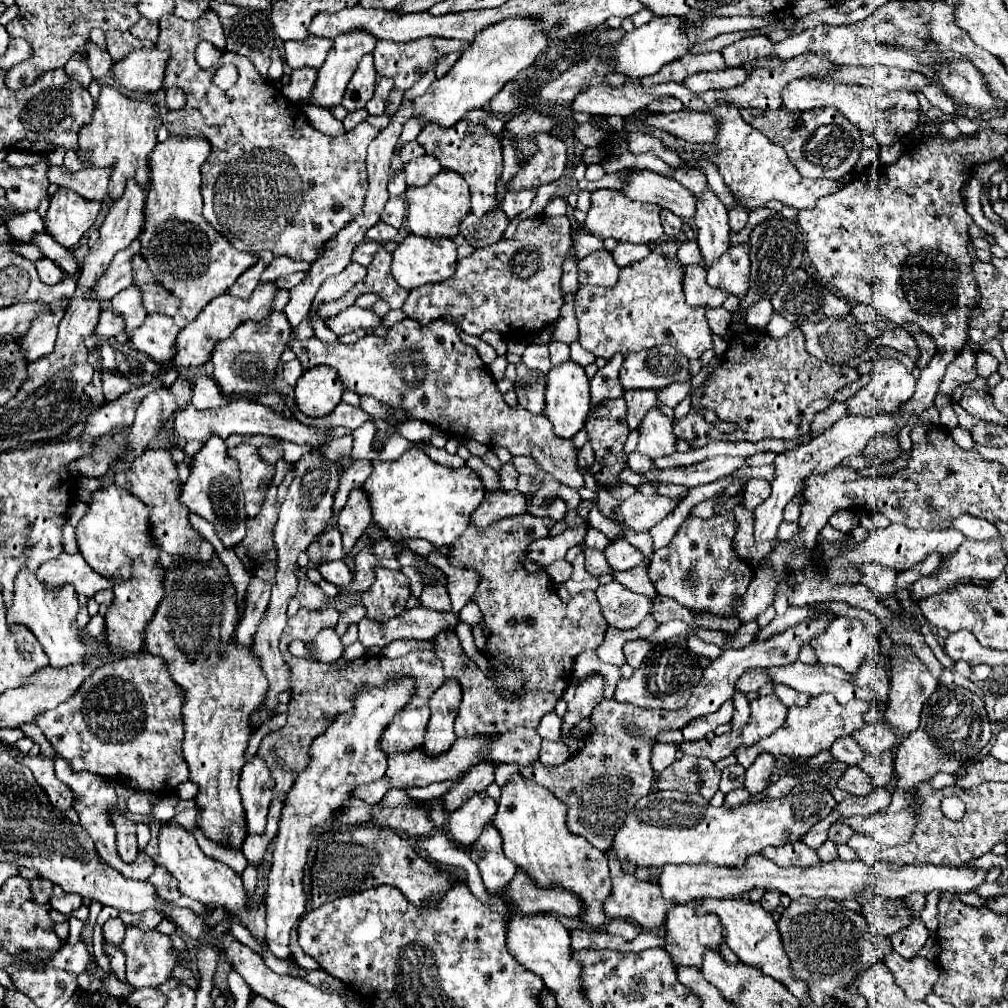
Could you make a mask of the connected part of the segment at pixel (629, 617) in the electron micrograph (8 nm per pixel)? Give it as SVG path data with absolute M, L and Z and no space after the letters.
M618 581L600 585L596 597L608 625L616 629L636 629L652 609L650 597L634 593Z

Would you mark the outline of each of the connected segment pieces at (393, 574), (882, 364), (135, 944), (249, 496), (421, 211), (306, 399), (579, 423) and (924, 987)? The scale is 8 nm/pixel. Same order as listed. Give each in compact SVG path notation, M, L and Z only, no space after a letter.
M376 567L374 571L376 571L376 581L372 583L372 587L368 591L362 593L362 603L366 607L366 617L384 625L406 609L406 599L410 597L410 579L400 571L390 571L390 569L382 569L382 567Z
M876 359L872 381L846 401L848 415L898 415L898 407L914 395L916 379L898 359Z
M126 927L124 941L118 947L126 955L126 971L132 987L160 985L172 977L172 969L176 967L176 955L172 953L172 939L164 933L154 931L138 931L138 927Z
M254 445L228 447L228 455L240 463L246 515L248 515L248 519L254 519L254 515L258 515L258 511L262 511L262 503L266 499L266 491L262 491L262 483L270 483L276 469L274 469L274 465L260 459L258 447L254 447Z
M440 171L426 187L408 187L404 199L408 205L408 229L420 237L454 239L462 219L470 213L470 193L466 181L454 171Z
M312 367L302 373L294 387L294 399L298 409L308 417L324 417L334 411L334 407L342 401L342 381L334 367Z
M566 361L558 367L552 367L548 373L546 383L546 411L544 415L554 425L554 435L560 439L572 439L582 427L590 411L590 389L588 389L588 377L584 369L572 361Z
M890 953L886 957L886 967L894 973L904 993L914 1001L924 1001L924 997L932 993L932 987L938 981L938 967L922 957L906 961L900 959L898 953Z

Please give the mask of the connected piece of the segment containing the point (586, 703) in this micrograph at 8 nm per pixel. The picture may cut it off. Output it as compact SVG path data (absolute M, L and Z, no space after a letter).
M600 673L590 675L584 683L580 683L576 687L576 695L574 699L568 703L568 711L562 717L562 737L570 737L570 731L582 721L588 719L592 709L604 699L602 697L602 689L604 689L604 681Z

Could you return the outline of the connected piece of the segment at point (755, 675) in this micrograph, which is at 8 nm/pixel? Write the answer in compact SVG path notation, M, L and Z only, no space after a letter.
M754 669L754 671L746 671L738 683L736 683L736 689L742 691L742 693L748 693L748 691L758 691L762 685L770 683L770 675L766 675L766 669Z

